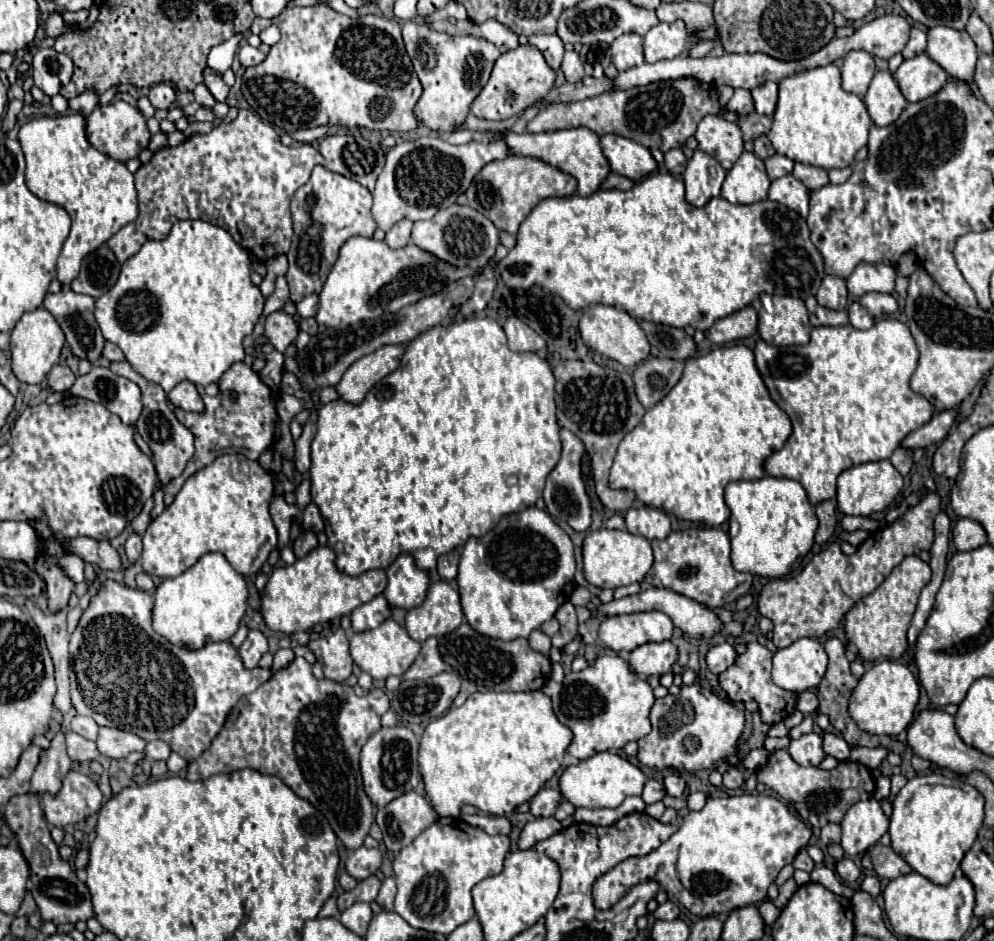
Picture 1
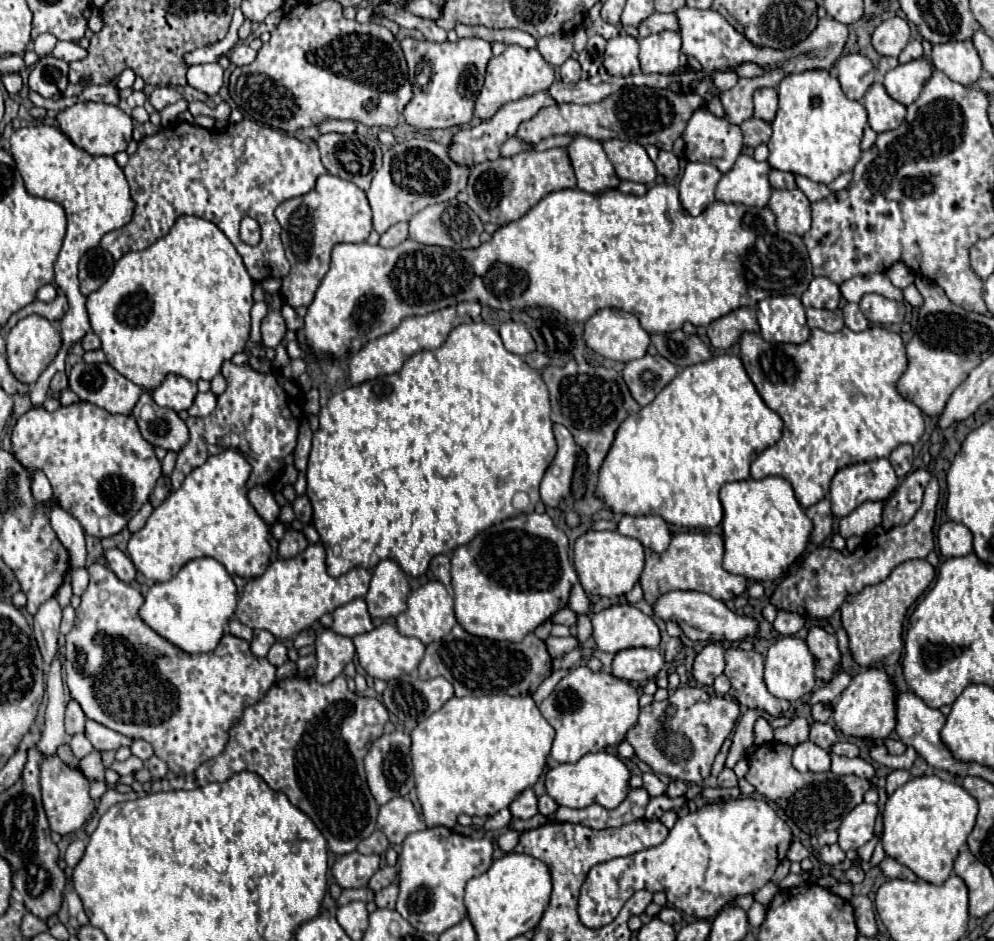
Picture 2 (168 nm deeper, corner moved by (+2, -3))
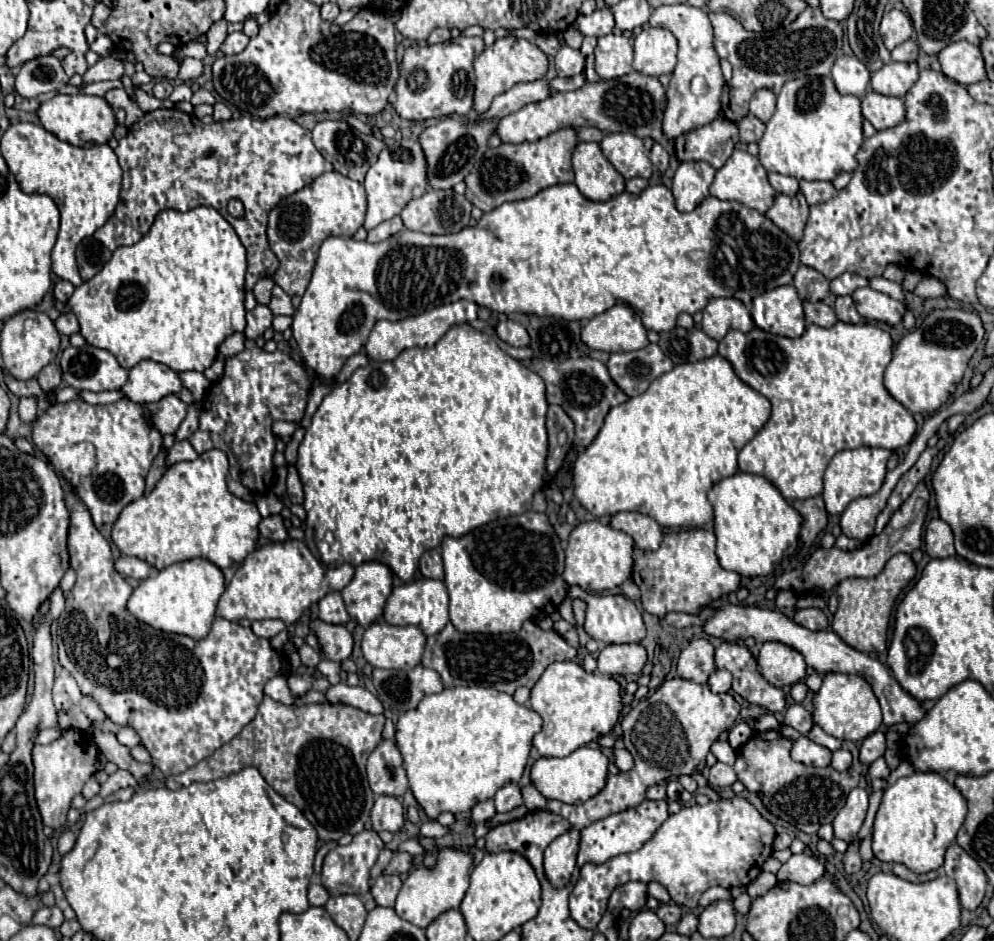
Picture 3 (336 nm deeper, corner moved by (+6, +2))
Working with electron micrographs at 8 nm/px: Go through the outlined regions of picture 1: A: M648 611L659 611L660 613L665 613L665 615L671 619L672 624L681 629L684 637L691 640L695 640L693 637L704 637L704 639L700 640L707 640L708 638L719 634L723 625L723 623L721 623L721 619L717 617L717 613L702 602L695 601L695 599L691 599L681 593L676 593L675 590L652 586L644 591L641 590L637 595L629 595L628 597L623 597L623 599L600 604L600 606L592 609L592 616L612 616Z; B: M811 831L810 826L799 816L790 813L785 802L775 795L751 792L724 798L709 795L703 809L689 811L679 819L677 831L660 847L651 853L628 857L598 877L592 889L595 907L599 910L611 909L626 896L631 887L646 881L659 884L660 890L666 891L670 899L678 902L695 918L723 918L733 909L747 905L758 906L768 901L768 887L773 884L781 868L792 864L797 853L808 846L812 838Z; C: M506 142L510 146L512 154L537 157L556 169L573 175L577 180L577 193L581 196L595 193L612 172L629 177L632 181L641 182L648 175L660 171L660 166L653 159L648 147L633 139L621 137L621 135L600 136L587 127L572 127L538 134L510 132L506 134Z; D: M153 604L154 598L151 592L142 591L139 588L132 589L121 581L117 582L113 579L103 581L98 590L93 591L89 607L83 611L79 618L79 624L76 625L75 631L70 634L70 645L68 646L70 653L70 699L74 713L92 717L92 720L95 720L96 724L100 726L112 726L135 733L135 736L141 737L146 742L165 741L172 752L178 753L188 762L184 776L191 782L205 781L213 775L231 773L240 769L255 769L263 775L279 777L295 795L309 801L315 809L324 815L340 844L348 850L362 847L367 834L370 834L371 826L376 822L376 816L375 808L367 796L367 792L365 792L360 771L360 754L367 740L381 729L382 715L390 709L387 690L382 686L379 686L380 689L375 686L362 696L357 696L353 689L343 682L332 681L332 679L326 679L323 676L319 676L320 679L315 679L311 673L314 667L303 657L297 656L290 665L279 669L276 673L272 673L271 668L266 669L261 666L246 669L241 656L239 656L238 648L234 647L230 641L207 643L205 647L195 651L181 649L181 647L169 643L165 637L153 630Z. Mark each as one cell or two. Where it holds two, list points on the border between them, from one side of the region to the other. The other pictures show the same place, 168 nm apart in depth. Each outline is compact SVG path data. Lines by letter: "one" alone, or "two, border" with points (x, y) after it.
A: one
B: one
C: two, border (600, 136), (600, 146), (611, 172)
D: two, border (272, 673), (268, 679), (235, 704), (208, 747), (188, 763)

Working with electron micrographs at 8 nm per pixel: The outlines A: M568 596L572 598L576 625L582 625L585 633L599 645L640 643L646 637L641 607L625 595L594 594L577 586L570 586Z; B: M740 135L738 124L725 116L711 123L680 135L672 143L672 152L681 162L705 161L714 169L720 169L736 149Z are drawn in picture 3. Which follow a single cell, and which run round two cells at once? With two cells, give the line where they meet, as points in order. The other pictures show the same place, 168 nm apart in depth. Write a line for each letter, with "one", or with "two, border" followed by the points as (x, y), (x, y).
A: two, border (572, 598), (581, 598), (586, 603), (582, 624)
B: one

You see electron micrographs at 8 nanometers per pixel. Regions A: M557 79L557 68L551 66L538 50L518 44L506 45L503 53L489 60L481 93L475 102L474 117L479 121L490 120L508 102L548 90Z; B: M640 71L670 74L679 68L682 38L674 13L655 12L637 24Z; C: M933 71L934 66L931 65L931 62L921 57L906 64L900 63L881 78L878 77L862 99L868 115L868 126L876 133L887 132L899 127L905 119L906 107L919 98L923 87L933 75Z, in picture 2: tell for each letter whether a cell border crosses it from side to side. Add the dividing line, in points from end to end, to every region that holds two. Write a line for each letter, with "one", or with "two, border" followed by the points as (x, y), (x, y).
A: one
B: two, border (677, 31), (658, 31), (650, 33), (639, 40)
C: two, border (881, 78), (884, 89), (905, 107)

